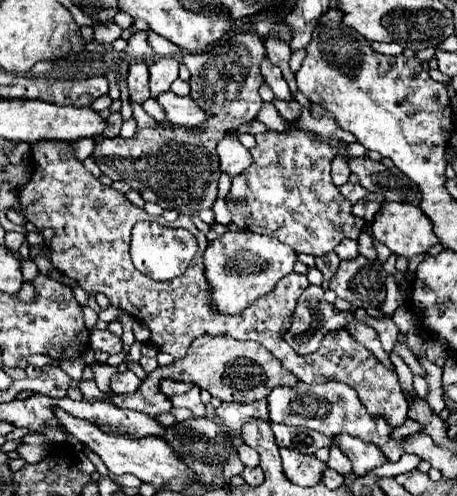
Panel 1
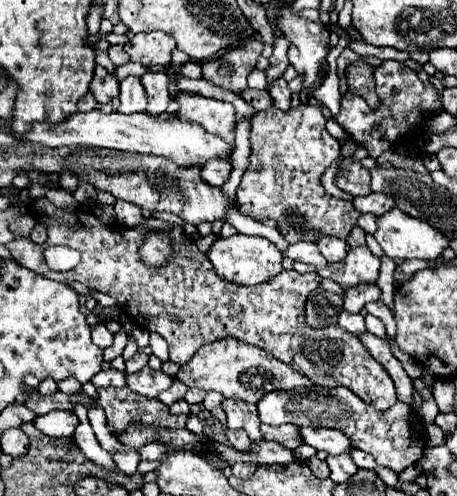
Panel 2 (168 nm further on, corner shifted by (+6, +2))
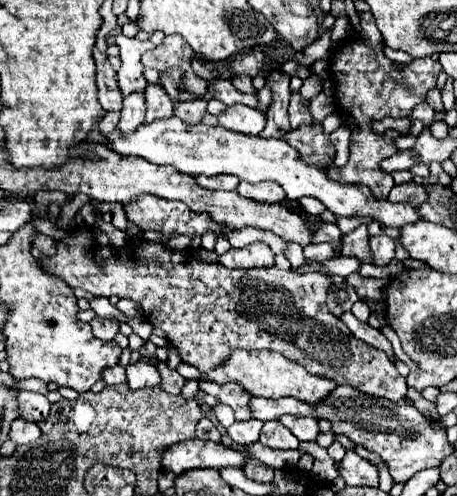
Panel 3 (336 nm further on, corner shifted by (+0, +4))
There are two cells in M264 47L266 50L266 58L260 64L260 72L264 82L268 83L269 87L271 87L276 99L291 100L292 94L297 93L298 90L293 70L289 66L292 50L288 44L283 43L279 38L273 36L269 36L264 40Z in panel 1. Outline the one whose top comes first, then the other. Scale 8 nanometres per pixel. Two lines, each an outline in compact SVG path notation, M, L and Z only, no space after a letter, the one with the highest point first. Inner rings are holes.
M269 36L264 40L264 47L266 50L266 58L268 58L274 65L280 68L283 78L287 81L291 94L297 93L297 83L293 74L293 70L289 66L289 60L292 50L289 45L280 41L279 38Z
M264 58L260 64L260 72L264 82L268 83L273 90L276 99L291 100L291 90L289 90L288 83L277 65L274 65L268 58Z

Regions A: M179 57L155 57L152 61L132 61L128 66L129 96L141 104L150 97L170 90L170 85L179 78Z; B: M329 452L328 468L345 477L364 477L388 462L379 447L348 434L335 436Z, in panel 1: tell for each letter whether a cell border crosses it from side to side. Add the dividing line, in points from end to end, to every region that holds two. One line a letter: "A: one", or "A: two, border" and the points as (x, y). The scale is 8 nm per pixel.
A: two, border (149, 61), (147, 72), (151, 96)
B: two, border (333, 442), (338, 445), (350, 461), (352, 474)

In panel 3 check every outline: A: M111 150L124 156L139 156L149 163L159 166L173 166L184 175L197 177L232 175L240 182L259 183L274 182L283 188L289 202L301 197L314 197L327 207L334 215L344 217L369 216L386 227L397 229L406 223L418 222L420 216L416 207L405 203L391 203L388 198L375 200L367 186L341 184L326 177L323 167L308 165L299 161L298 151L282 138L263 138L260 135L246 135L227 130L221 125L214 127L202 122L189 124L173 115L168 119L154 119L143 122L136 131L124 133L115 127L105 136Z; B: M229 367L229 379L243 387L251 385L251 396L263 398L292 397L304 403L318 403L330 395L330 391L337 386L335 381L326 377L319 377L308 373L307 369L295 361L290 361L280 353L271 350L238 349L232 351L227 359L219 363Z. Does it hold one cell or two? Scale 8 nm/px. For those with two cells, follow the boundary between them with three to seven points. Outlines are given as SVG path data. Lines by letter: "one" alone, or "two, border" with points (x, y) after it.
A: one
B: one

